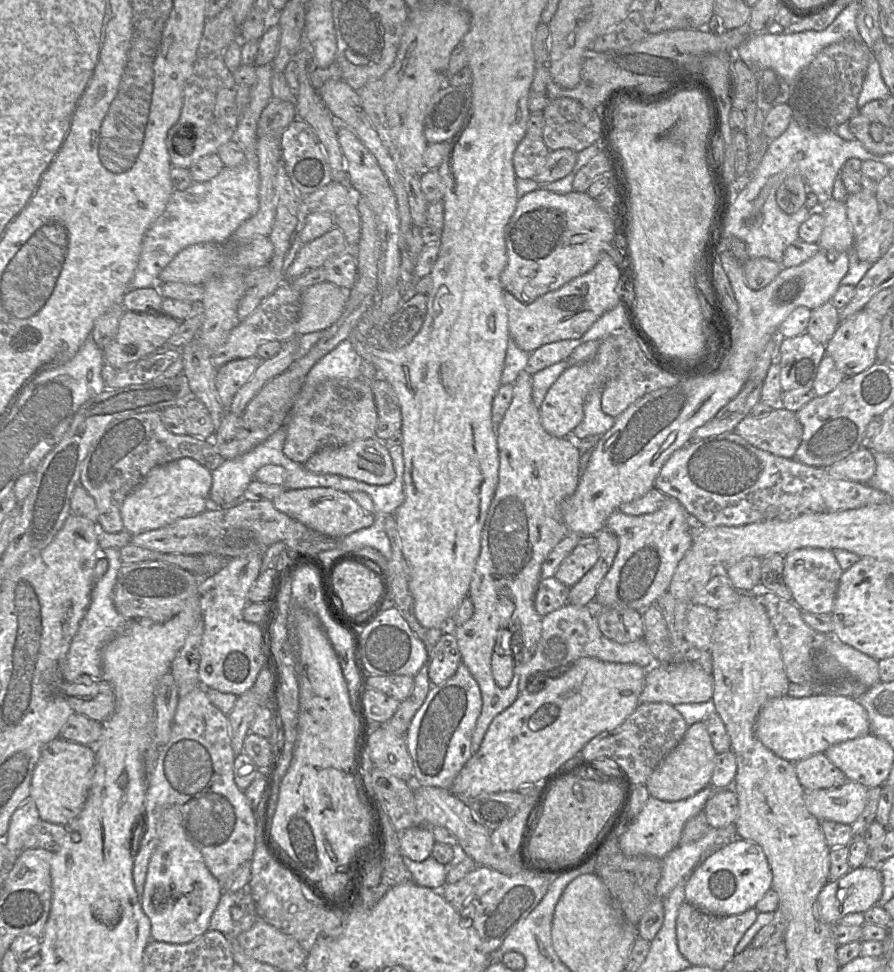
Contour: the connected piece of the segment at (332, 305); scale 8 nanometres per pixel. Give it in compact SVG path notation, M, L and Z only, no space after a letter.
M328 281L303 289L295 326L296 335L324 331L336 322L344 311L349 291Z

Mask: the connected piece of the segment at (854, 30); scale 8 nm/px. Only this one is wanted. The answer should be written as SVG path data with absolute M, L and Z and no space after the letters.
M856 1L851 2L836 16L829 26L821 31L752 34L736 49L735 56L741 59L752 71L770 68L777 72L786 83L793 84L800 72L826 46L846 39L863 41L856 25L859 9L859 4Z

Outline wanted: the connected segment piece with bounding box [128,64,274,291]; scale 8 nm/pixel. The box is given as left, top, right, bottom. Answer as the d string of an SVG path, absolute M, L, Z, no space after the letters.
M272 65L255 67L257 80L250 87L250 100L240 113L235 130L234 140L237 141L245 155L244 162L236 167L224 167L214 178L206 182L193 182L183 191L173 190L171 198L159 218L146 231L141 248L137 268L130 282L128 291L138 288L158 287L161 283L159 275L173 258L184 248L198 243L227 243L237 228L256 214L259 208L259 158L257 154L257 124L261 112L272 99L271 78Z

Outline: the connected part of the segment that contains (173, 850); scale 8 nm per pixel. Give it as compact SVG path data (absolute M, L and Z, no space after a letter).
M178 807L164 809L157 823L158 842L151 856L141 897L141 906L151 922L151 940L184 944L203 935L222 894L220 882L207 868L201 852L187 839L181 825Z

